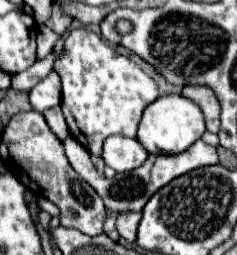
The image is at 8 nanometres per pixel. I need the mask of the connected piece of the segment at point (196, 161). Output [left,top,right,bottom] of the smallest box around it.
[82,140,218,212]

